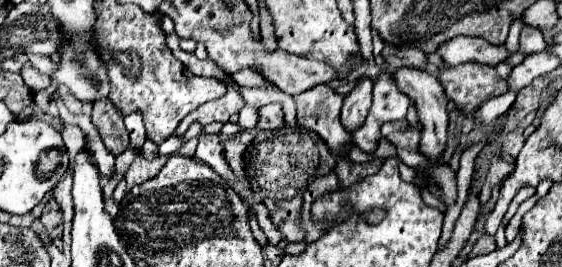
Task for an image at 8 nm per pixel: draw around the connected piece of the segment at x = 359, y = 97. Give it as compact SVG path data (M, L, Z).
M364 78L346 98L344 98L344 106L342 106L342 124L348 132L358 130L370 110L372 104L372 82L368 78Z

